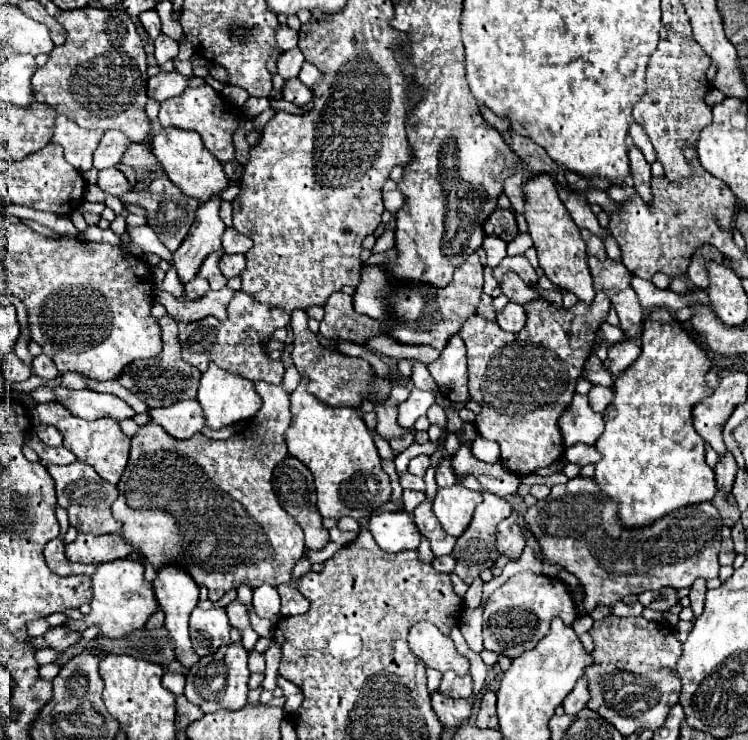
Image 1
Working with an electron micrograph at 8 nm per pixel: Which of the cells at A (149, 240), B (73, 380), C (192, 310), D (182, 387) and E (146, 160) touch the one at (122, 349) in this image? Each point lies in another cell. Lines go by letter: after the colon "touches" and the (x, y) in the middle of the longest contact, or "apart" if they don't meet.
A: touches (130, 252)
B: touches (78, 372)
C: touches (153, 292)
D: touches (149, 357)
E: apart

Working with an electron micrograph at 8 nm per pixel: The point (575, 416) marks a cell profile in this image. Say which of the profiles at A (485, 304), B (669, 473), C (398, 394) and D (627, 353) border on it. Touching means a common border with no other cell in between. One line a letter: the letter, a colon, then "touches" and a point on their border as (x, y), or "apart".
A: apart
B: touches (603, 429)
C: apart
D: apart

